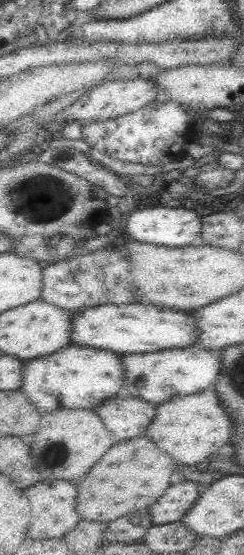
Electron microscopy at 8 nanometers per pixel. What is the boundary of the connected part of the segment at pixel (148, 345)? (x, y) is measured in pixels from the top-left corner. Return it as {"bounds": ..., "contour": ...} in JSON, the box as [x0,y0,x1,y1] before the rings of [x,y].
{"bounds":[71,304,198,354],"contour":[[[105,304],[97,308],[85,308],[73,316],[71,344],[93,346],[99,350],[111,350],[121,354],[143,354],[197,345],[198,332],[189,324],[189,316],[157,306],[143,304]]]}

